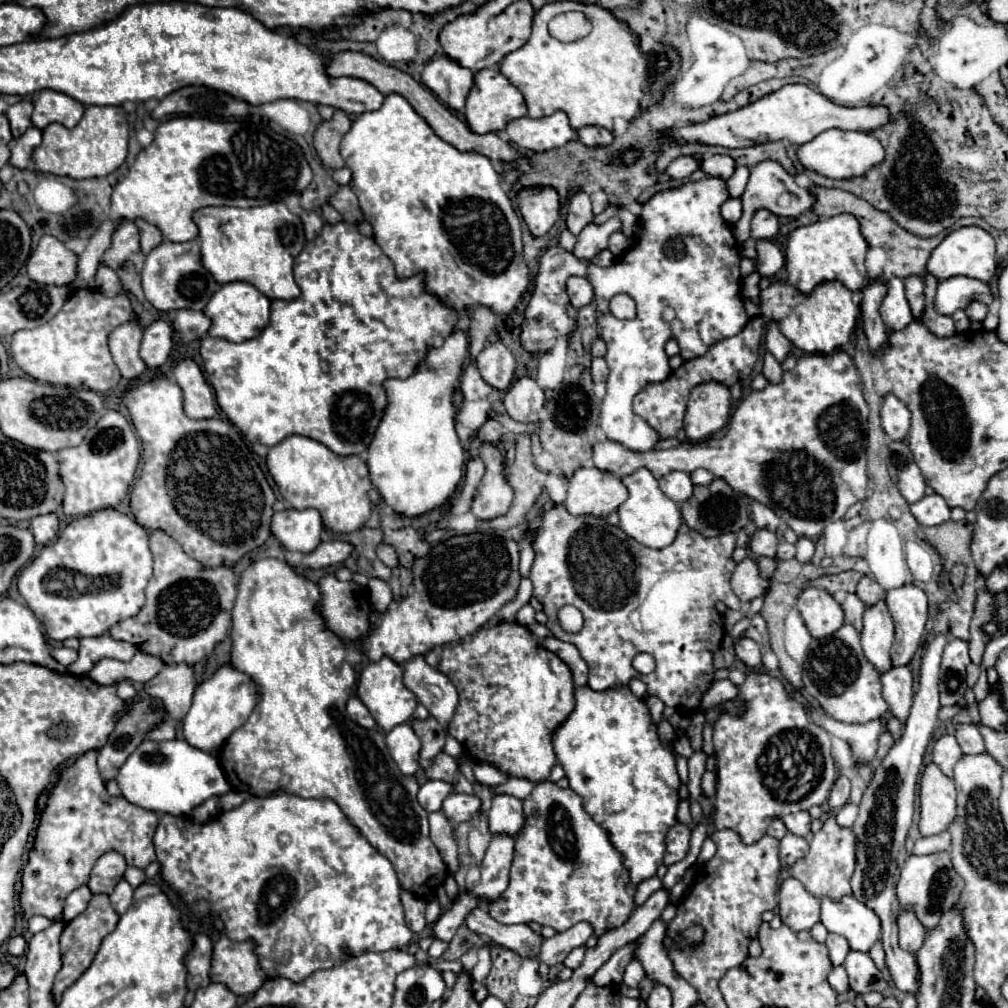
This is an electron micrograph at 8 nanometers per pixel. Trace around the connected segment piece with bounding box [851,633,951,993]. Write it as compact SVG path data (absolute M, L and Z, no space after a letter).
M937 633L931 639L931 643L925 647L925 655L919 667L919 691L915 693L911 715L905 723L903 735L889 749L881 765L875 767L873 777L863 791L863 799L859 803L859 815L853 823L853 833L857 837L857 867L851 877L851 889L853 889L853 895L859 901L863 901L869 909L873 909L881 919L881 941L887 953L889 973L897 989L907 993L917 993L919 989L919 967L917 967L915 955L899 949L897 945L897 917L901 907L895 895L895 885L897 885L901 867L909 857L905 851L905 839L913 823L915 787L917 787L919 771L923 767L923 755L933 735L937 713L941 709L939 691L937 691L939 665L941 665L943 649L949 639L951 639L949 633Z

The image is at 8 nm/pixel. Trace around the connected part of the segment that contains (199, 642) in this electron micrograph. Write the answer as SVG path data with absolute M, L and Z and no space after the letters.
M153 531L149 541L155 571L145 589L147 601L135 617L113 625L109 635L113 639L133 643L139 651L159 657L165 665L195 665L207 659L215 645L227 637L231 627L231 609L237 597L235 573L229 567L203 567L163 531Z

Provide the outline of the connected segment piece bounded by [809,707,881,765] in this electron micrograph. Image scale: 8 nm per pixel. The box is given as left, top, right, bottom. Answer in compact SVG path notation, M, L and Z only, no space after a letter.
M809 707L809 717L813 719L815 725L823 727L831 735L845 739L851 747L851 753L857 765L873 765L875 751L877 751L877 739L881 735L879 719L863 723L863 725L847 725L847 723L841 723L827 715L817 713L813 707Z

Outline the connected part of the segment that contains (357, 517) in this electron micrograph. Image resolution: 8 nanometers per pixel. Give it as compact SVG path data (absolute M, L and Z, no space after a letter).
M291 435L269 449L267 469L279 493L285 501L291 503L293 509L317 509L325 527L337 535L363 529L367 519L371 517L371 501L367 493L373 489L373 485L369 481L367 465L359 455L343 457L315 439Z

